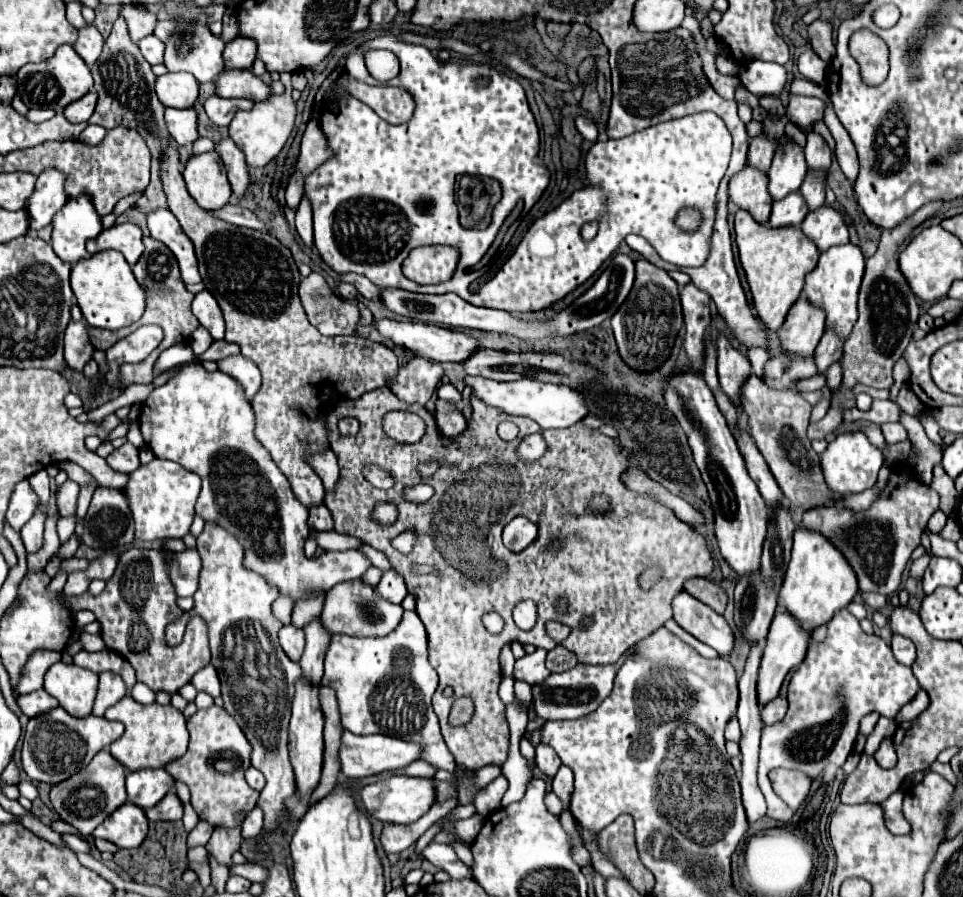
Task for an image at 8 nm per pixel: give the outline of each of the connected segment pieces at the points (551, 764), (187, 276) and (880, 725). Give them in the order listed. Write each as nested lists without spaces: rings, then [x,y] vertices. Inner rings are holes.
[[[538,744],[538,746],[536,746],[536,764],[538,764],[538,768],[540,768],[544,774],[554,776],[554,774],[558,772],[558,768],[560,768],[562,762],[560,762],[558,754],[556,754],[550,746]]]
[[[160,208],[160,210],[148,212],[146,218],[148,218],[150,236],[164,242],[178,258],[182,280],[186,284],[198,284],[202,278],[198,274],[194,246],[192,246],[190,238],[184,234],[184,230],[180,228],[180,224],[176,222],[176,216],[168,208]]]
[[[880,716],[880,720],[876,722],[876,726],[874,726],[874,730],[872,730],[872,734],[868,736],[868,740],[866,740],[866,748],[864,748],[864,753],[874,754],[876,750],[878,750],[878,746],[880,746],[880,742],[884,740],[884,738],[890,738],[892,734],[894,734],[894,730],[896,730],[896,720],[888,720],[888,718],[884,718],[884,716]]]

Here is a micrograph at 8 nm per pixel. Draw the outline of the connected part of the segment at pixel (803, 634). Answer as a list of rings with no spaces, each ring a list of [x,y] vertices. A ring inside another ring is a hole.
[[[776,612],[772,624],[770,624],[770,632],[766,636],[766,648],[764,648],[764,656],[762,656],[762,664],[760,664],[760,674],[758,674],[758,702],[760,706],[768,704],[768,700],[774,700],[780,692],[780,686],[786,678],[786,674],[800,666],[800,662],[806,658],[806,650],[810,644],[810,632],[802,630],[800,624],[786,612]]]

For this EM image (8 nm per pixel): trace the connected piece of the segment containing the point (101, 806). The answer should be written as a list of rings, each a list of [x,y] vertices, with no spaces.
[[[102,750],[100,754],[96,754],[96,758],[92,758],[92,762],[84,770],[52,786],[50,802],[64,822],[74,826],[82,836],[90,836],[104,818],[108,818],[116,808],[120,808],[126,802],[124,778],[126,768],[120,762],[116,762],[108,750]]]

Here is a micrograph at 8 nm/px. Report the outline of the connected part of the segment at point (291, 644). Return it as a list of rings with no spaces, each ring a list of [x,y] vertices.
[[[288,624],[288,626],[282,626],[282,630],[278,634],[280,634],[280,644],[282,644],[286,656],[292,662],[300,662],[302,652],[304,652],[304,632],[300,628]]]

